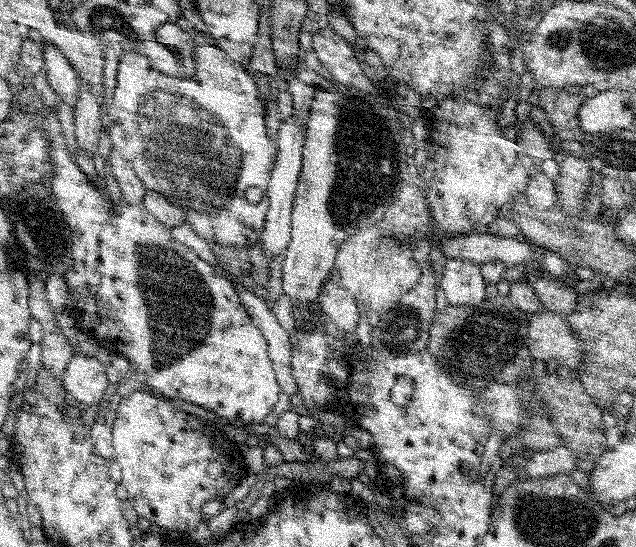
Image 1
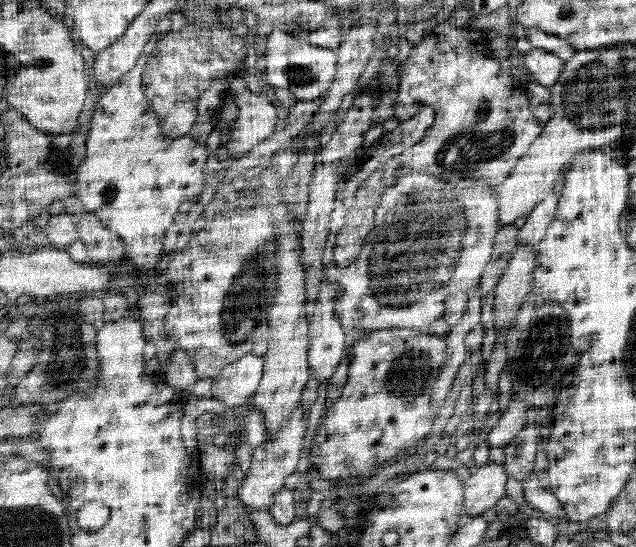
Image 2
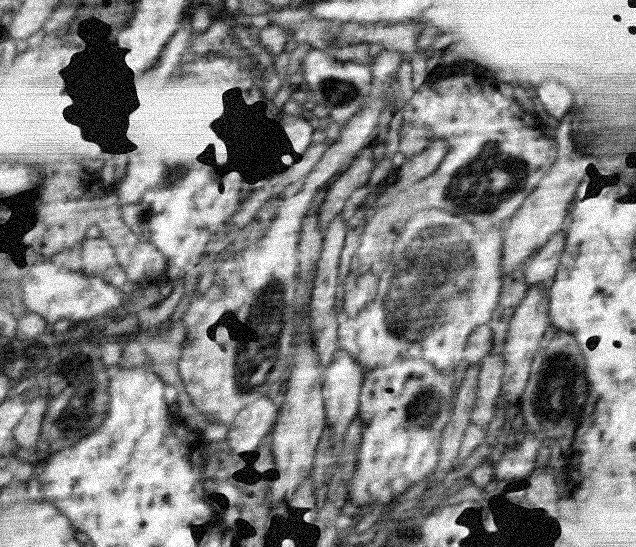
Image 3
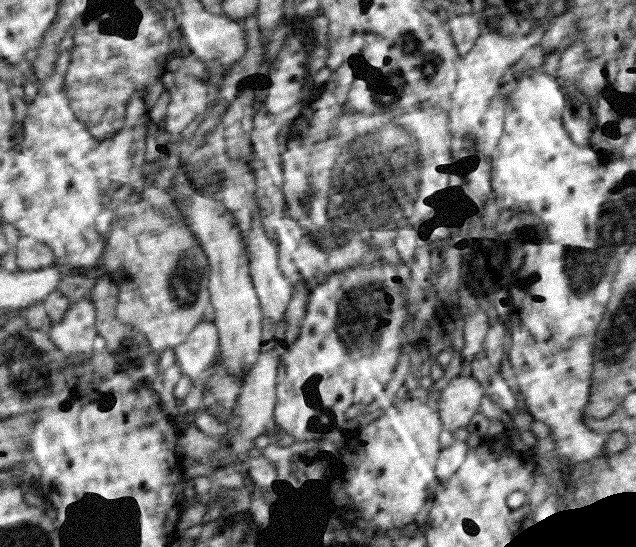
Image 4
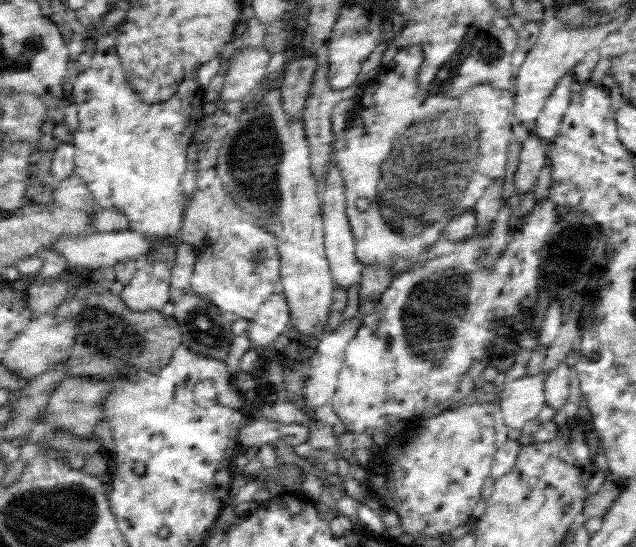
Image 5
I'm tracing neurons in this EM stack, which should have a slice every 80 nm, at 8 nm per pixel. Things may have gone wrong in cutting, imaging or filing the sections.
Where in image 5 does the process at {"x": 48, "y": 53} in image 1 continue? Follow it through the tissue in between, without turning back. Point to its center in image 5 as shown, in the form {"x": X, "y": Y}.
{"x": 545, "y": 125}

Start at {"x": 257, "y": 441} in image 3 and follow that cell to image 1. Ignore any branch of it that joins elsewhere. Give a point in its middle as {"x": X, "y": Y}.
{"x": 336, "y": 300}

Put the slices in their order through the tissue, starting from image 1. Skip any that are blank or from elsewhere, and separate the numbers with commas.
1, 5, 4, 2, 3

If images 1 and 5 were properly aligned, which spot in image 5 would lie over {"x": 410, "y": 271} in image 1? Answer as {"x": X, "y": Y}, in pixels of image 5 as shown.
{"x": 204, "y": 274}

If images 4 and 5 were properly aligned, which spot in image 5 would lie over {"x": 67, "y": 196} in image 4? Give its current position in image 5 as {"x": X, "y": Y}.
{"x": 149, "y": 163}

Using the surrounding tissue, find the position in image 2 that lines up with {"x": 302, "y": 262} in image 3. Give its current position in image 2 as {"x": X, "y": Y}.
{"x": 289, "y": 223}

